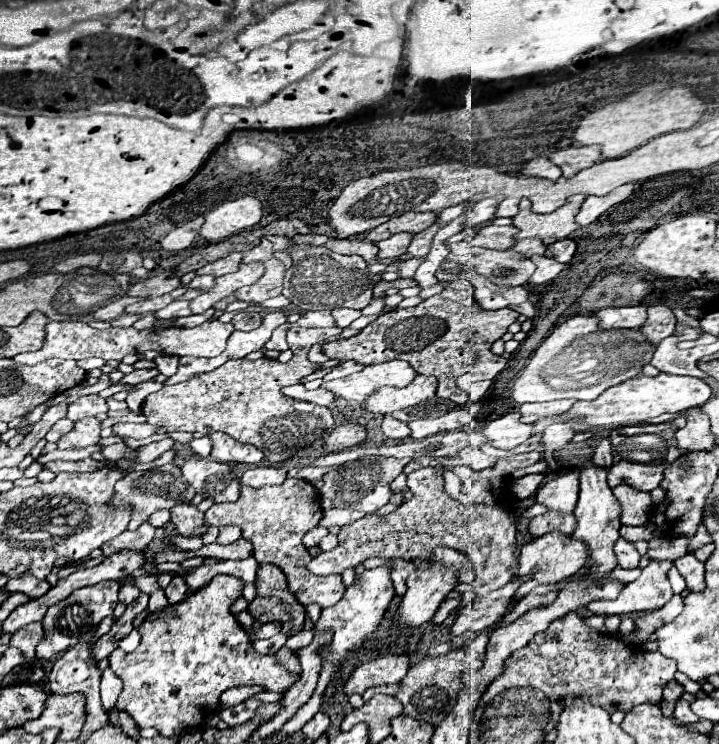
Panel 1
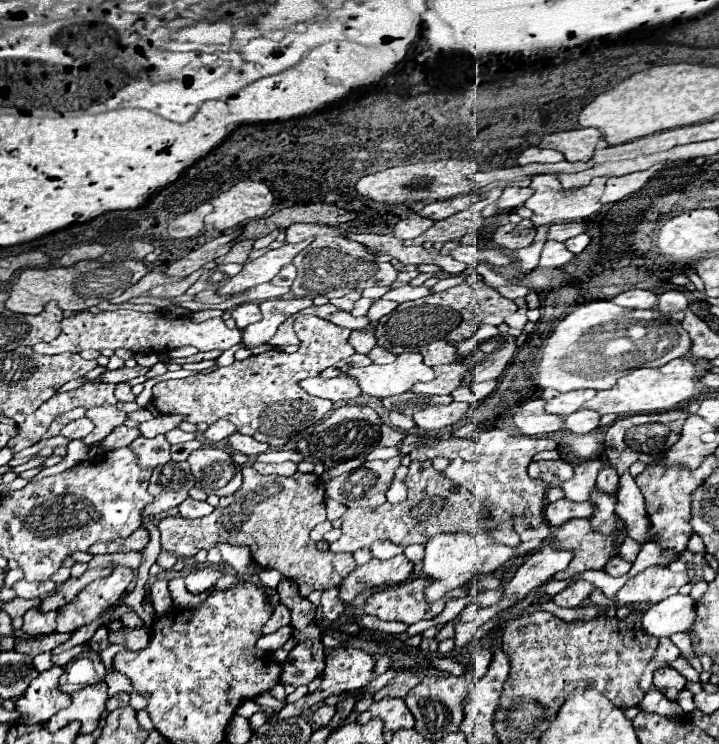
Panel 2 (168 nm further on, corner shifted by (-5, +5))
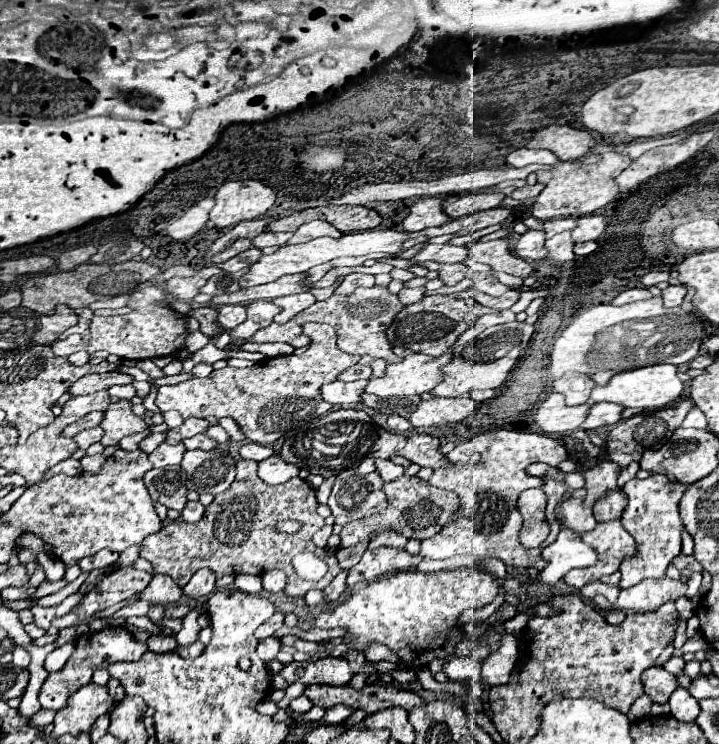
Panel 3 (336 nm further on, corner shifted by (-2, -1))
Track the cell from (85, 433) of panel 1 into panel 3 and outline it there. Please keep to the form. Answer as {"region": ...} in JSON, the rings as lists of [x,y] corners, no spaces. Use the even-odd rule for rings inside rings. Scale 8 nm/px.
{"region":[[[117,400],[109,404],[109,408],[105,410],[105,420],[101,422],[101,428],[105,430],[105,436],[101,440],[103,446],[115,446],[123,436],[137,434],[149,428],[141,416],[133,414],[131,408],[131,400]]]}

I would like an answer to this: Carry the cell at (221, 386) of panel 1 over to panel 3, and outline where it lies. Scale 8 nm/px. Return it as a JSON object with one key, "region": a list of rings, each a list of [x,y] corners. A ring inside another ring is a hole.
{"region":[[[309,322],[303,326],[303,330],[311,338],[311,344],[303,354],[265,358],[249,368],[225,366],[221,370],[213,370],[207,378],[187,380],[177,386],[161,386],[157,388],[155,398],[157,408],[161,412],[177,410],[183,418],[231,416],[239,422],[247,440],[263,446],[273,444],[287,430],[327,414],[333,406],[321,398],[321,386],[337,380],[341,372],[359,362],[359,356],[337,348],[337,334],[331,326]]]}

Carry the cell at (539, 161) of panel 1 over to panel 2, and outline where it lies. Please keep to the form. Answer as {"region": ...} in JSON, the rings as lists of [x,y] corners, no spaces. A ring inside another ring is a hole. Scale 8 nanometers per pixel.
{"region":[[[532,146],[532,148],[526,148],[520,156],[518,156],[518,164],[522,164],[522,166],[526,166],[526,164],[530,164],[530,162],[562,162],[564,160],[564,156],[558,152],[558,150],[544,150],[544,148],[536,148],[536,146]]]}

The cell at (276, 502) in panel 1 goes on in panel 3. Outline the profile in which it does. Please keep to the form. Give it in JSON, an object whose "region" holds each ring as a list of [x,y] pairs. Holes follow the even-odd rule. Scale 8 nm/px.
{"region":[[[241,458],[237,460],[235,484],[231,484],[231,488],[227,488],[223,496],[215,496],[215,500],[205,508],[205,514],[199,522],[189,524],[175,520],[165,524],[161,532],[151,534],[141,542],[143,546],[139,554],[153,564],[153,574],[171,576],[179,588],[183,588],[199,568],[213,570],[217,578],[221,578],[223,574],[261,576],[273,568],[279,568],[289,578],[289,584],[285,588],[287,596],[305,596],[311,588],[327,588],[327,584],[341,572],[335,556],[323,554],[323,550],[311,542],[313,534],[325,524],[317,514],[317,506],[319,502],[315,498],[315,490],[299,476],[285,484],[269,486],[257,476],[257,462]],[[281,520],[299,520],[303,522],[303,528],[293,536],[279,534],[275,532],[275,524]],[[307,550],[321,556],[329,566],[329,572],[319,582],[301,580],[291,566],[293,556]]]}

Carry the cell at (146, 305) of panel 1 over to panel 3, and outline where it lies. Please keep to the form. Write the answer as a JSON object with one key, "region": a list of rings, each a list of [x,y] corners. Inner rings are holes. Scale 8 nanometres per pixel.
{"region":[[[205,266],[205,268],[199,268],[195,272],[195,276],[175,276],[171,280],[167,280],[165,288],[167,292],[173,296],[173,298],[179,298],[179,300],[185,300],[185,302],[191,302],[199,292],[201,288],[205,286],[205,282],[213,276],[213,274],[219,274],[221,270],[217,266]]]}

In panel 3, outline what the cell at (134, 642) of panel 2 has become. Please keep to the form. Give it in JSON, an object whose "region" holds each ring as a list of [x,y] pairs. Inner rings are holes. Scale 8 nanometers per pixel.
{"region":[[[111,626],[111,628],[103,628],[99,632],[87,632],[83,636],[79,636],[75,640],[75,652],[71,654],[69,662],[65,664],[65,668],[61,672],[49,674],[49,678],[45,680],[41,692],[39,692],[39,702],[43,708],[49,710],[61,710],[67,704],[67,698],[77,692],[81,686],[91,682],[91,676],[97,668],[107,668],[113,662],[119,660],[139,660],[143,656],[143,652],[147,650],[145,644],[137,644],[131,632],[125,632],[123,626]]]}

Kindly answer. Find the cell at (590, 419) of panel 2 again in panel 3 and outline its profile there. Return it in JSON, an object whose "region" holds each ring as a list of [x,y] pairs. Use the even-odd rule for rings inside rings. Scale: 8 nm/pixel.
{"region":[[[599,402],[591,408],[587,420],[581,424],[583,430],[593,430],[593,428],[601,428],[601,426],[611,426],[617,424],[621,420],[621,412],[623,406],[617,406],[613,402]]]}

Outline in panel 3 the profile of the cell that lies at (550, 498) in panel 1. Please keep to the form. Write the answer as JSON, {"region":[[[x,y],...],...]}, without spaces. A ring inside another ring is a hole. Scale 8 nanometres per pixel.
{"region":[[[609,460],[597,464],[597,466],[591,468],[591,470],[587,470],[587,472],[583,474],[585,480],[587,480],[587,484],[585,484],[587,496],[585,496],[583,504],[587,504],[587,506],[591,508],[601,496],[605,496],[605,494],[611,492],[611,490],[617,490],[617,488],[619,488],[619,486],[617,486],[619,472],[621,472],[621,468],[619,468],[615,462],[609,462]]]}

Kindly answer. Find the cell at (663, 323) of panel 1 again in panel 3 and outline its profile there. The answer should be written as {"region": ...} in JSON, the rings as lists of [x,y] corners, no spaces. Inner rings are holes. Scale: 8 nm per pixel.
{"region":[[[669,284],[663,290],[663,304],[665,306],[679,306],[687,294],[687,288],[683,284]]]}

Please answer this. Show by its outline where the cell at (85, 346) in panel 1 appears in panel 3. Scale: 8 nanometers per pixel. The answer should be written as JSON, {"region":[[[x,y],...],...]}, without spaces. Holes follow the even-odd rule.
{"region":[[[147,286],[147,288],[135,290],[135,292],[131,292],[131,298],[127,302],[131,312],[127,312],[123,316],[109,316],[109,318],[95,316],[91,322],[89,336],[71,334],[65,340],[51,344],[53,354],[55,356],[69,356],[77,350],[85,350],[85,352],[107,350],[109,354],[115,354],[123,360],[143,360],[143,358],[175,354],[185,344],[187,328],[185,328],[185,316],[171,310],[167,302],[169,302],[167,292],[161,286]]]}

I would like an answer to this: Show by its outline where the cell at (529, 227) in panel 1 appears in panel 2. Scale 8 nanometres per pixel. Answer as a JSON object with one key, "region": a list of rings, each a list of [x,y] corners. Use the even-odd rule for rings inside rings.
{"region":[[[552,174],[532,176],[530,188],[534,190],[534,194],[524,202],[524,206],[534,212],[532,218],[530,218],[532,224],[534,224],[534,228],[550,226],[550,224],[562,224],[562,222],[582,222],[582,220],[590,218],[592,214],[596,214],[600,210],[600,196],[604,192],[606,180],[608,178],[594,178],[588,186],[572,192],[570,196],[564,196],[560,192],[560,182],[558,182],[556,176],[552,176]]]}

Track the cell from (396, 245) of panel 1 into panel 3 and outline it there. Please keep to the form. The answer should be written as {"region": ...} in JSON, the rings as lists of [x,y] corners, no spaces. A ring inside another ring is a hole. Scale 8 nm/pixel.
{"region":[[[433,196],[433,198],[419,198],[413,206],[409,216],[403,220],[405,232],[419,232],[431,226],[443,226],[451,218],[443,212],[445,198]]]}

